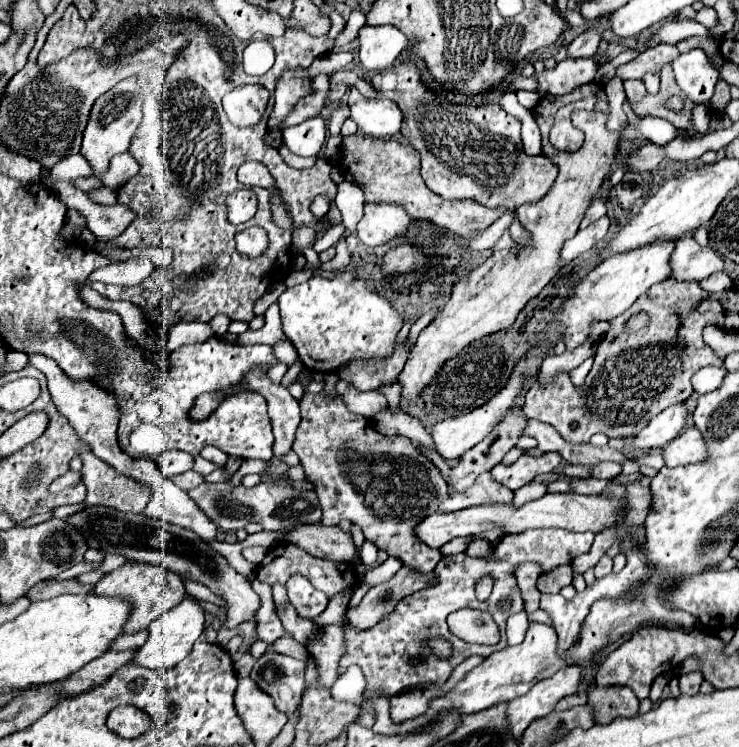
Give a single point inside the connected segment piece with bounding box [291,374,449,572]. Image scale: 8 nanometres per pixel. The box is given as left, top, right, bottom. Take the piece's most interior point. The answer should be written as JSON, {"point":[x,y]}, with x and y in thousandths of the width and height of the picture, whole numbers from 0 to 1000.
{"point":[517,648]}

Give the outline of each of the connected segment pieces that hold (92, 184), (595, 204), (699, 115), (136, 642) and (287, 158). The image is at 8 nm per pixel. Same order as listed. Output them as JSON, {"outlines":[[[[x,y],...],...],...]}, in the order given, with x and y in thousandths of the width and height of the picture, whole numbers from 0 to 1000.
{"outlines":[[[[104,238],[101,241],[101,249],[110,252],[112,257],[123,257],[123,254],[131,254],[139,249],[139,244],[134,238]]],[[[800,268],[800,273],[797,273],[797,278],[794,278],[794,284],[792,284],[792,292],[789,292],[789,297],[786,297],[786,303],[797,303],[800,297],[805,297],[805,295],[811,295],[813,289],[819,289],[821,286],[821,278],[819,278],[819,270],[816,268]]],[[[942,141],[936,147],[936,163],[942,175],[949,179],[955,179],[959,165],[961,165],[961,151],[953,141]]],[[[199,843],[185,849],[169,849],[169,851],[161,851],[156,862],[147,865],[147,870],[185,870],[191,862],[196,862],[196,857],[199,857]]],[[[383,191],[378,195],[376,202],[386,218],[401,226],[421,225],[430,213],[429,209],[421,209],[419,216],[413,216],[407,209],[396,206]]]]}

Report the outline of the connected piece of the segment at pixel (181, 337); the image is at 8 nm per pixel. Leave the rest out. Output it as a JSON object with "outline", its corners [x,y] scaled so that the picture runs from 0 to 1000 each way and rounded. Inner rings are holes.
{"outline":[[[242,431],[231,439],[226,452],[226,469],[237,469],[248,461],[272,459],[288,450],[288,442],[281,432],[273,431]]]}

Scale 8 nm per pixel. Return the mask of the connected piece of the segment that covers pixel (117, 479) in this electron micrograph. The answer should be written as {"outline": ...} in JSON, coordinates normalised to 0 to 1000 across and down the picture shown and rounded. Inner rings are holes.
{"outline":[[[123,605],[110,608],[110,613],[110,635],[118,651],[115,672],[120,677],[145,677],[177,688],[188,688],[196,680],[202,672],[202,653],[196,648],[161,635]]]}

